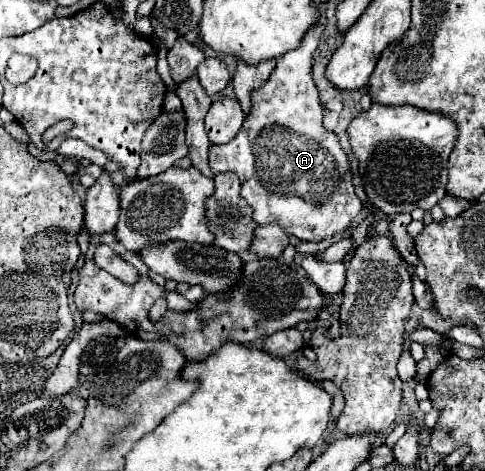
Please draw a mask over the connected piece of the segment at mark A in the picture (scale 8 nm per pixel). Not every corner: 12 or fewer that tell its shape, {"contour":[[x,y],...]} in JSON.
{"contour":[[314,29],[252,91],[214,173],[258,225],[322,241],[362,215],[322,125]]}

